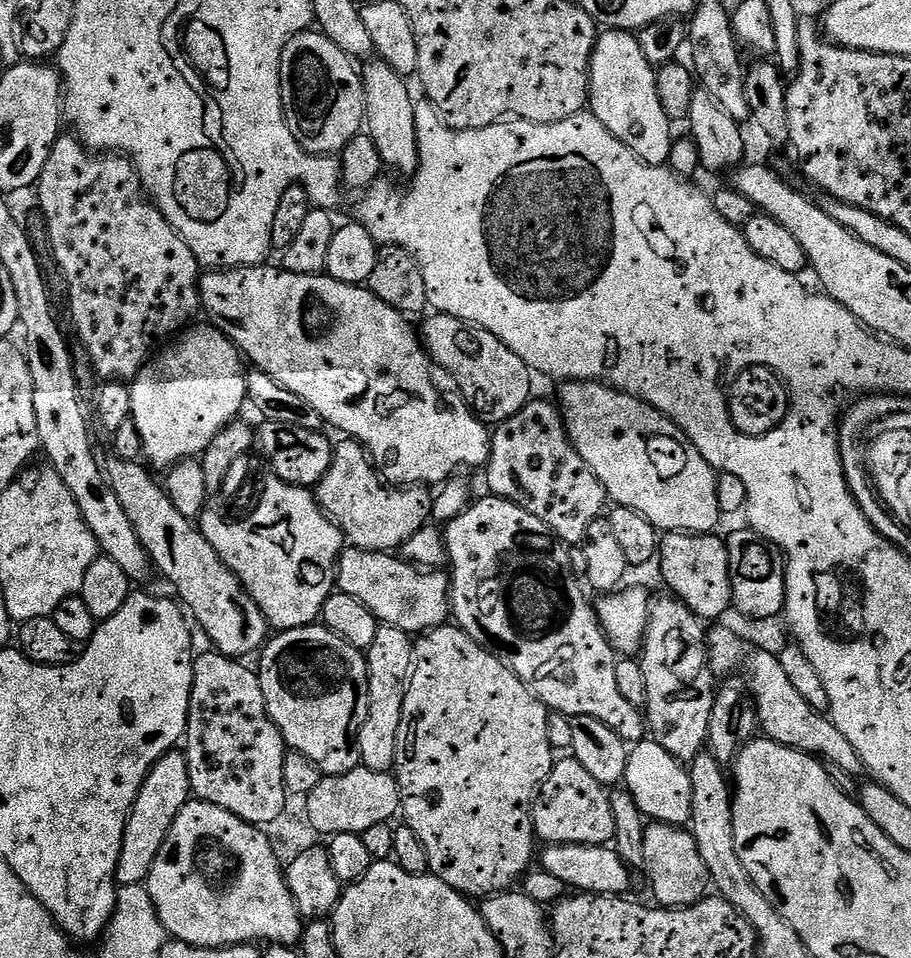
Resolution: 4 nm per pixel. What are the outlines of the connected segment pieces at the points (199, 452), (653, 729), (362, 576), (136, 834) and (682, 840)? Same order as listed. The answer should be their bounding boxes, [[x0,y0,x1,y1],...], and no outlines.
[[131,323,246,470],[642,598,718,762],[335,547,450,634],[116,750,191,885],[643,823,710,908]]

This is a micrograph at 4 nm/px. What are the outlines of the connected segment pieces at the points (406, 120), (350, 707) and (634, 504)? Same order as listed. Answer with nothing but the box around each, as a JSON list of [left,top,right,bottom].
[[362,59,420,178],[258,622,368,776],[558,380,722,534]]

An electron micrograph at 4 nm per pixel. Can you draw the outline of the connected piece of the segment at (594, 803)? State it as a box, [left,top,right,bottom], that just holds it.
[530,758,615,846]

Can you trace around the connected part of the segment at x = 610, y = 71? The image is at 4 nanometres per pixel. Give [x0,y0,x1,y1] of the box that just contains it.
[588,30,674,168]

